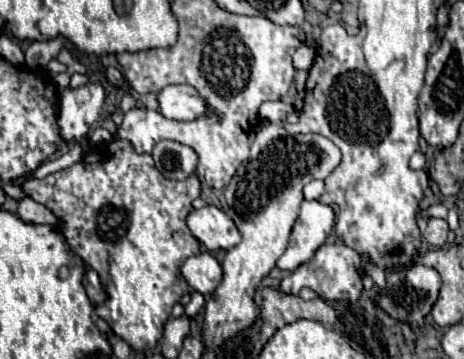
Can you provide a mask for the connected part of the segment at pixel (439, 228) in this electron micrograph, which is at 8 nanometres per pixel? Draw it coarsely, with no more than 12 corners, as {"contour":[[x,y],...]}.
{"contour":[[430,219],[424,239],[442,247],[448,235],[444,219]]}

